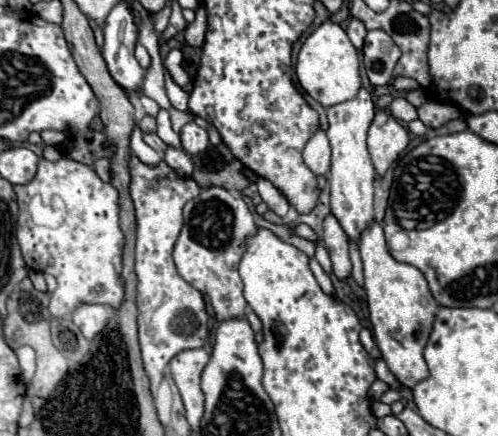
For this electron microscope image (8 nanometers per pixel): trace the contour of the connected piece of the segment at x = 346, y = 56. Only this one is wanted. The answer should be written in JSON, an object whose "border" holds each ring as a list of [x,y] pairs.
{"border":[[[326,21],[306,39],[306,43],[298,53],[296,77],[302,89],[322,107],[332,107],[336,103],[356,97],[356,91],[362,87],[360,57],[358,49],[352,45],[352,41],[348,39],[346,31],[340,25]]]}

